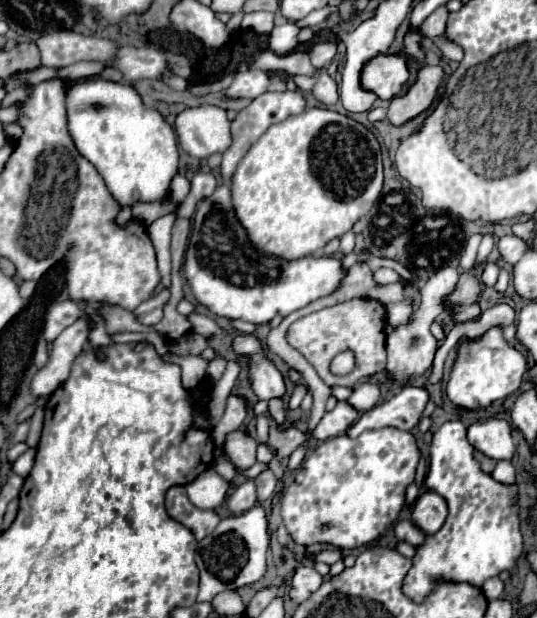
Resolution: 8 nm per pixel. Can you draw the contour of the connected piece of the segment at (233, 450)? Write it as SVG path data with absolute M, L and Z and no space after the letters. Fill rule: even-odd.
M236 429L226 435L222 451L230 457L234 467L244 469L244 467L252 467L256 463L256 457L254 457L256 445L258 443L244 429Z

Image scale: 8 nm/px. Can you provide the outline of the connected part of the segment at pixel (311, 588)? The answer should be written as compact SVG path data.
M312 563L296 567L292 581L290 581L290 599L292 601L306 601L318 587L322 585L322 575L314 569Z

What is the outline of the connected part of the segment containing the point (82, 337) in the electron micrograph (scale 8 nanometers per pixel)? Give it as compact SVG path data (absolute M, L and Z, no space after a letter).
M80 317L58 335L50 347L50 359L46 367L42 367L32 381L34 397L54 393L70 377L74 359L88 347L88 333L88 319Z

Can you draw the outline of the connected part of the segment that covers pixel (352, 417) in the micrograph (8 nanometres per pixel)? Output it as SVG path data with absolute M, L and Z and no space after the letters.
M338 401L338 405L332 411L328 411L318 423L318 427L314 429L314 437L318 441L338 437L346 433L348 427L356 423L356 419L358 419L358 411L354 411L354 407L350 407L346 401Z

